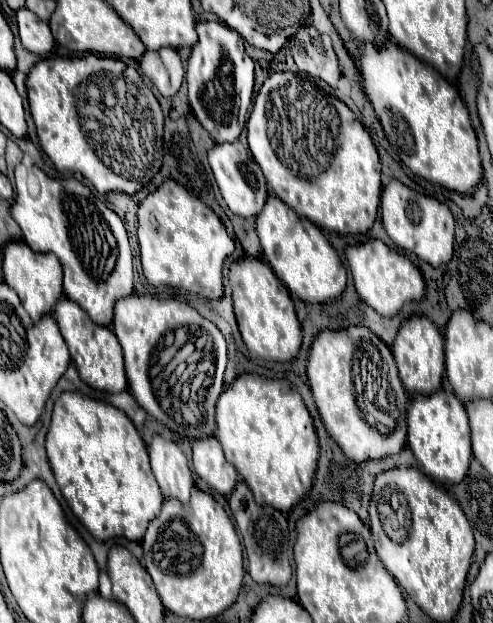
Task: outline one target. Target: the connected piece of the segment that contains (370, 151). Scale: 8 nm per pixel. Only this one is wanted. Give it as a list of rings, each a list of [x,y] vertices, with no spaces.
[[[273,73],[255,97],[255,105],[247,121],[247,141],[271,193],[287,203],[299,217],[307,217],[315,225],[339,235],[367,233],[371,229],[381,197],[379,155],[367,129],[337,97],[325,93],[303,75]]]

